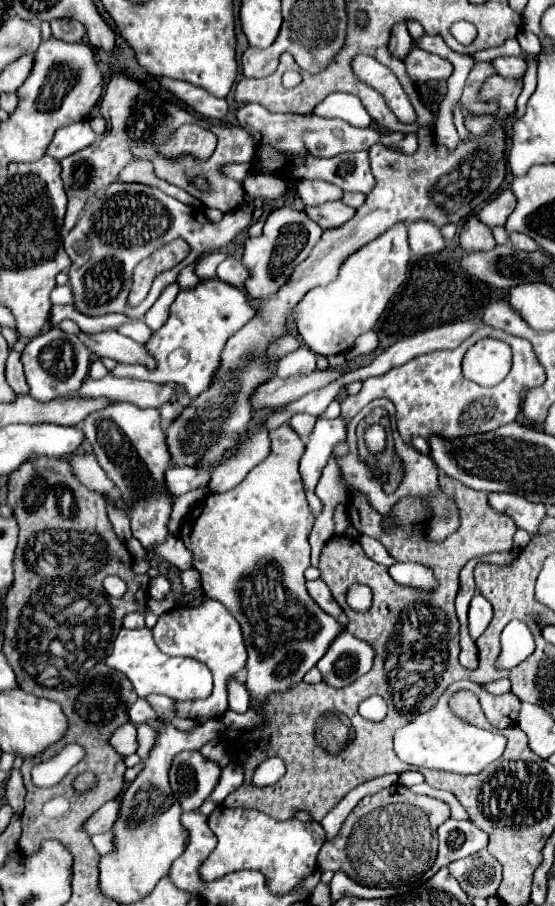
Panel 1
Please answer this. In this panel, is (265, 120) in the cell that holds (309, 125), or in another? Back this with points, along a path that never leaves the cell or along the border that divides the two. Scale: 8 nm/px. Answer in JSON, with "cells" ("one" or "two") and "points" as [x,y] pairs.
{"cells":"one","points":[[287,121]]}

